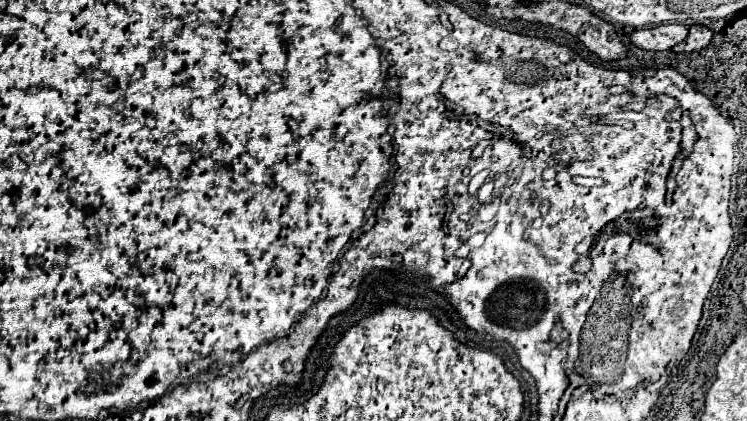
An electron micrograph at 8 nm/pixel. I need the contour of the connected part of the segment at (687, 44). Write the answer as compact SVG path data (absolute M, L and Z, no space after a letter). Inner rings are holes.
M690 26L690 32L686 36L686 40L682 44L676 44L676 48L672 48L674 52L694 52L694 50L702 50L710 44L712 40L712 30L708 30L706 26Z

